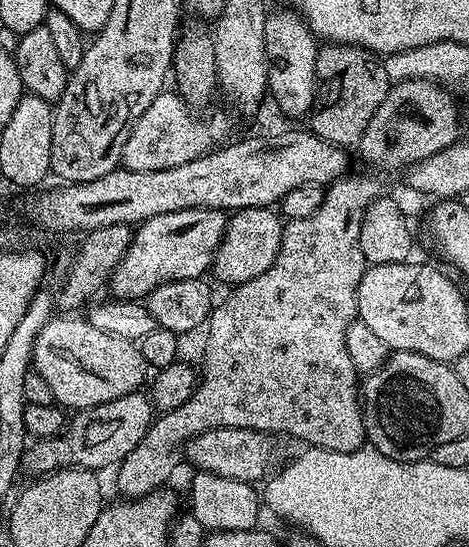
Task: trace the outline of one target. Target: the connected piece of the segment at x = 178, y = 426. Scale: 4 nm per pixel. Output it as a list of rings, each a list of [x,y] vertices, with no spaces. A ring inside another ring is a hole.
[[[344,176],[326,187],[321,208],[317,208],[317,212],[313,212],[313,216],[305,216],[305,220],[288,221],[283,228],[281,248],[277,252],[277,260],[273,260],[271,267],[266,272],[261,272],[261,276],[253,276],[253,280],[234,287],[228,293],[231,295],[220,306],[218,303],[212,309],[211,317],[208,318],[205,327],[207,343],[203,346],[203,370],[201,366],[201,377],[198,379],[193,396],[189,400],[185,400],[185,404],[181,404],[181,408],[173,408],[168,414],[156,417],[145,432],[141,444],[137,444],[137,448],[133,448],[133,452],[129,452],[129,456],[125,456],[114,471],[114,474],[116,473],[115,486],[123,493],[120,495],[124,499],[143,498],[145,495],[153,493],[154,490],[166,487],[179,458],[181,462],[180,451],[186,447],[187,442],[199,434],[217,428],[262,430],[276,436],[288,434],[291,438],[300,438],[307,446],[320,446],[333,452],[353,452],[364,449],[367,442],[367,429],[363,423],[361,375],[355,369],[353,360],[349,360],[349,352],[345,348],[345,332],[359,317],[359,285],[361,284],[361,276],[367,271],[369,265],[361,252],[361,220],[369,208],[369,204],[380,197],[384,190],[379,182],[366,182],[363,178],[351,177]]]

